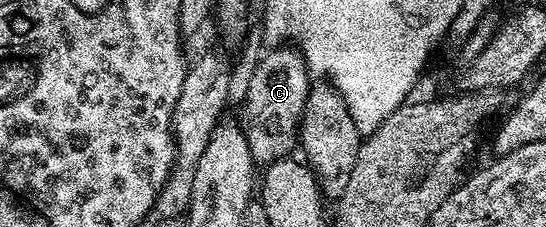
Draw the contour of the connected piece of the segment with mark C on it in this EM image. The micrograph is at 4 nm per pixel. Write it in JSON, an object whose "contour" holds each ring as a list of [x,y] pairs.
{"contour":[[[273,47],[262,56],[251,78],[247,99],[243,102],[243,128],[254,161],[268,167],[273,162],[290,156],[294,152],[292,149],[298,148],[301,116],[309,98],[310,88],[309,68],[296,48]]]}

